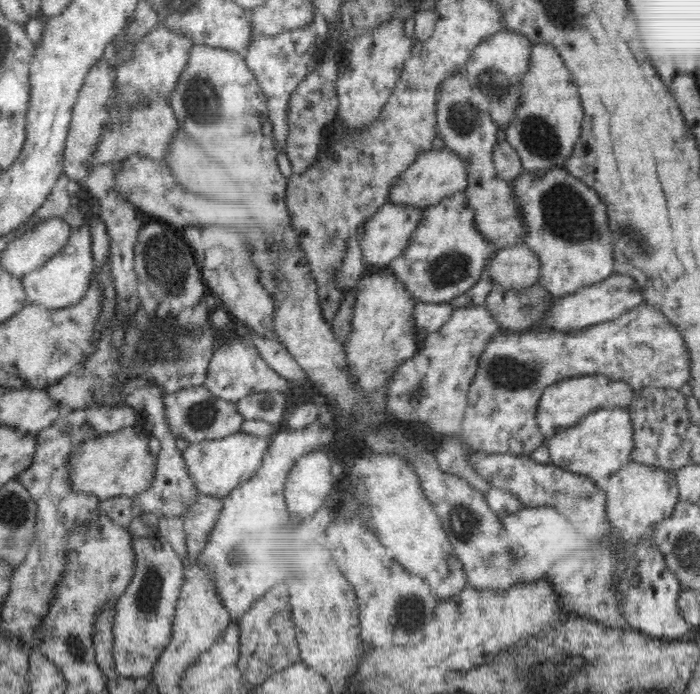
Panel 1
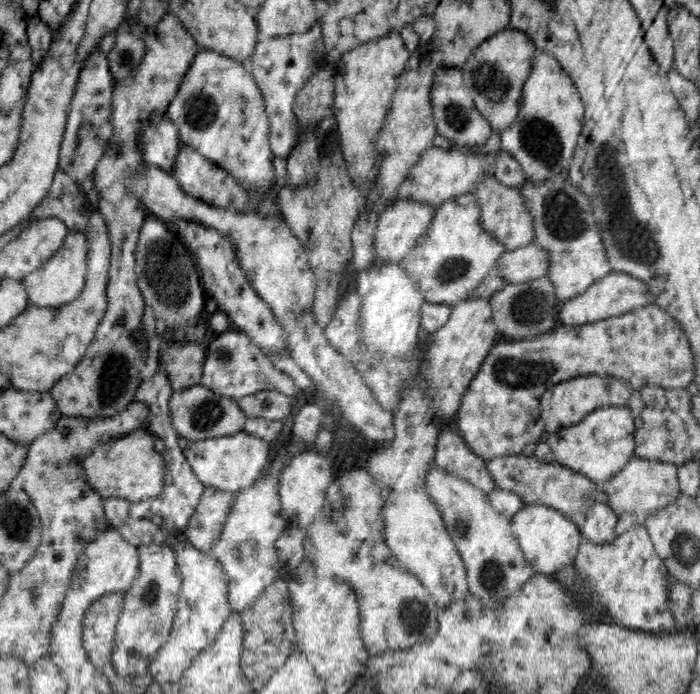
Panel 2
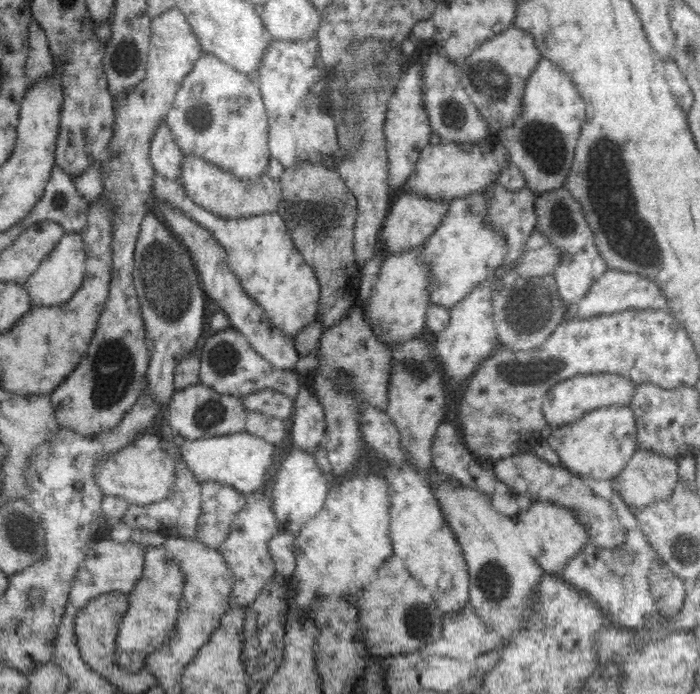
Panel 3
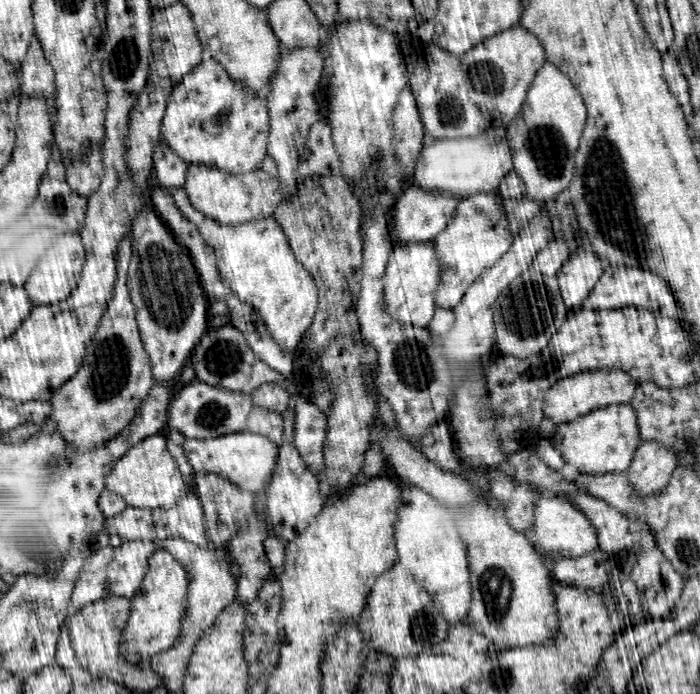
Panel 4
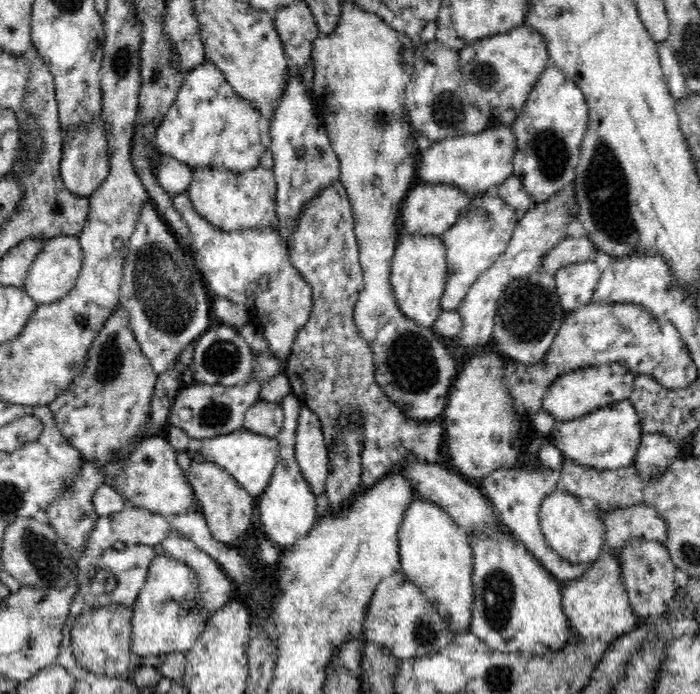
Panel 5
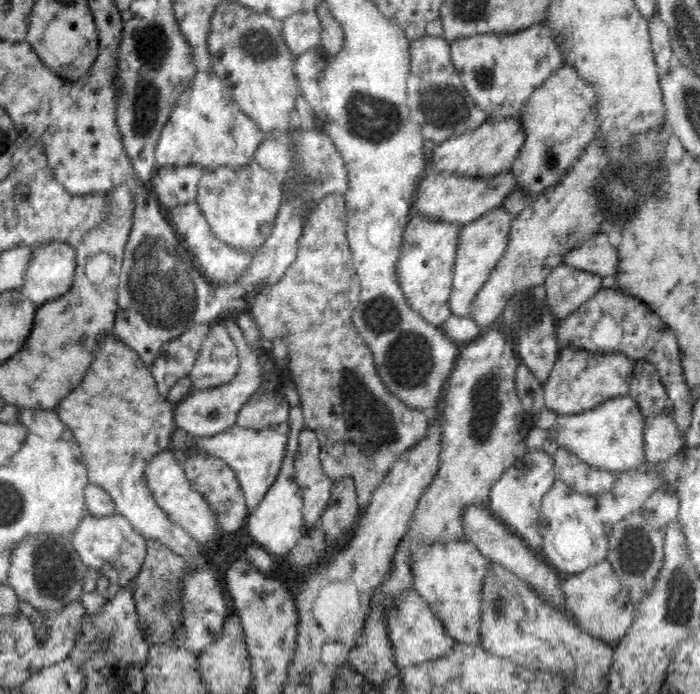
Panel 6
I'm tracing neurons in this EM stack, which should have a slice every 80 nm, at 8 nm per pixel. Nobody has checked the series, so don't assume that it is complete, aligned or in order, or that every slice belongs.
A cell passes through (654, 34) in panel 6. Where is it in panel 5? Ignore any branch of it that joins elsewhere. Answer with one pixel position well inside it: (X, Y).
(671, 66)

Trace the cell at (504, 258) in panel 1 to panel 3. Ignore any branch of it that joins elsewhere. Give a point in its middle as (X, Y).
(544, 261)

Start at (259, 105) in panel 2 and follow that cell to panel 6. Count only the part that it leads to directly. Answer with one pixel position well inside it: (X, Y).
(205, 128)

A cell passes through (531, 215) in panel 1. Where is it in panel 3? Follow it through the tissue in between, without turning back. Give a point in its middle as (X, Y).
(560, 218)

